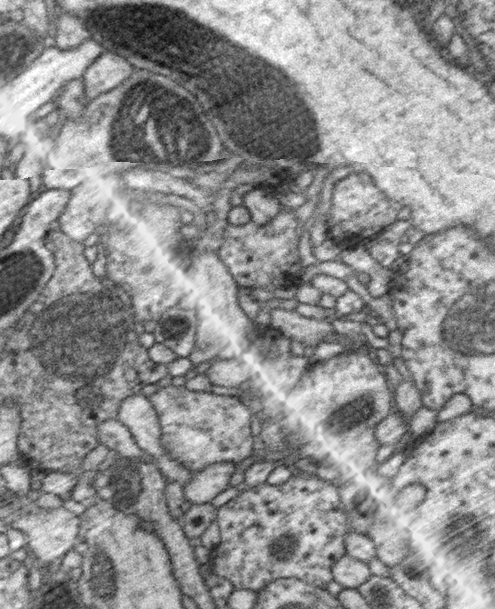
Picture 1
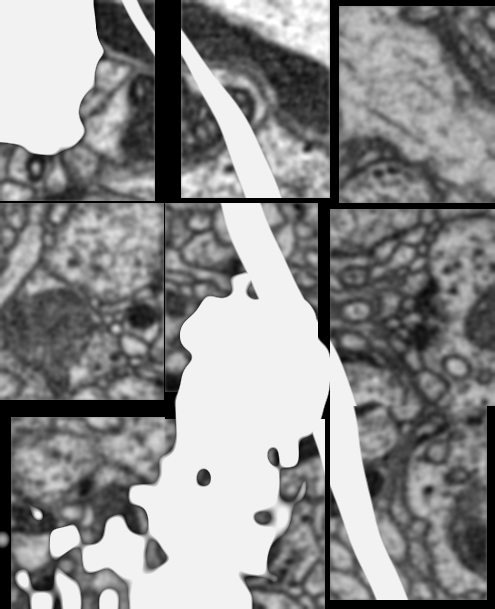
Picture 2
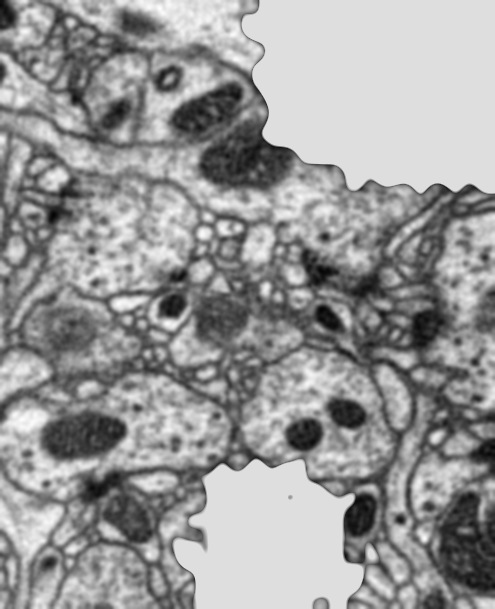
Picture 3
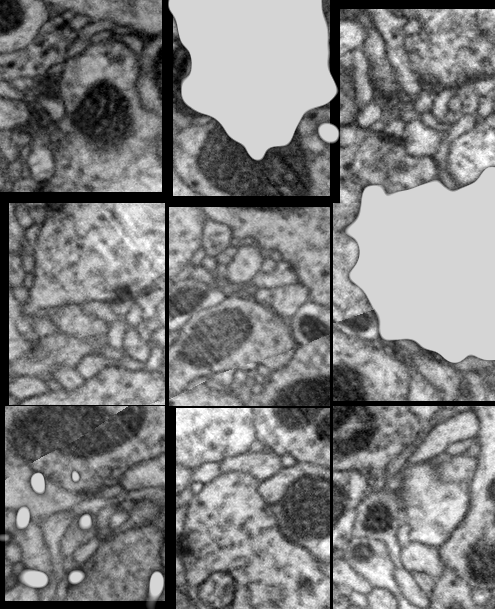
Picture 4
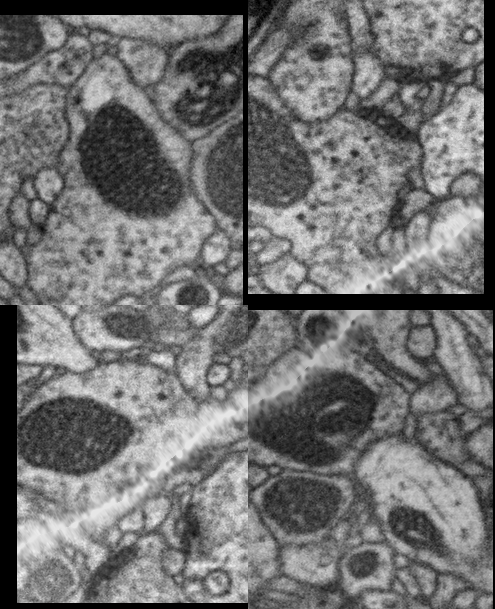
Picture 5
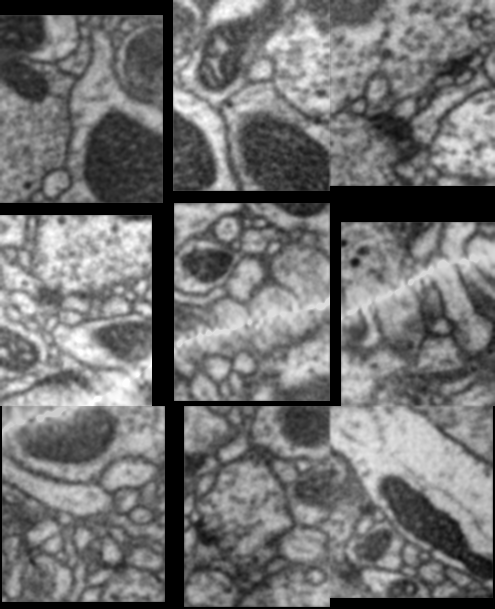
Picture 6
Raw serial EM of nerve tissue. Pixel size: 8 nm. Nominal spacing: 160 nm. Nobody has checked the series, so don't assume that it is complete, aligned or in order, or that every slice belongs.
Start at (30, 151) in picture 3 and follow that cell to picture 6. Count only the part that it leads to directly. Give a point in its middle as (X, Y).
(14, 278)

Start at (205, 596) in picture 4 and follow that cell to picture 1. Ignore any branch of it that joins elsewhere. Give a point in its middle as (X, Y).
(297, 530)

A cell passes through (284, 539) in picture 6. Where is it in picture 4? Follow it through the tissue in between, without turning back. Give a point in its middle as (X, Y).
(339, 572)

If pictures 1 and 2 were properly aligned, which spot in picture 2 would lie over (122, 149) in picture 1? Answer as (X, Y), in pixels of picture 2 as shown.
(116, 157)

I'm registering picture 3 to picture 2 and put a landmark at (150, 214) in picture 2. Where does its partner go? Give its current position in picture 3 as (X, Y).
(171, 212)

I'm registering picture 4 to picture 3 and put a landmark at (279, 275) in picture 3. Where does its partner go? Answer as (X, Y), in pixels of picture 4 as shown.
(270, 285)

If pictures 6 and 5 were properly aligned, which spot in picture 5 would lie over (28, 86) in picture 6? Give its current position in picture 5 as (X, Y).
(25, 88)

